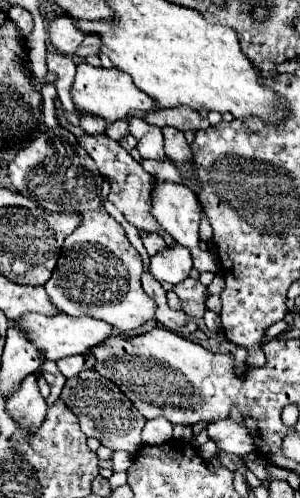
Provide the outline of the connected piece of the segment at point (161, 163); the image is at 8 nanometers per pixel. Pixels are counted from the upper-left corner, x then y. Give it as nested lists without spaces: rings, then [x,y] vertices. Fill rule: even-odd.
[[[164,158],[164,160],[142,160],[142,168],[146,168],[146,172],[150,172],[150,174],[156,174],[160,180],[174,180],[174,182],[182,180],[178,176],[180,170],[176,170],[168,158]]]

